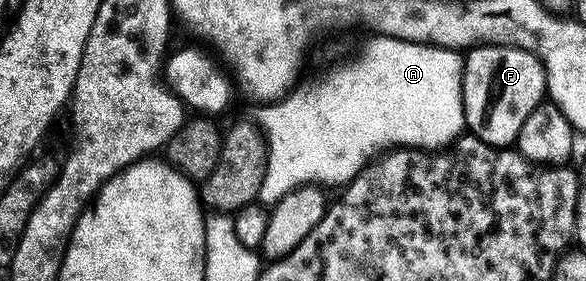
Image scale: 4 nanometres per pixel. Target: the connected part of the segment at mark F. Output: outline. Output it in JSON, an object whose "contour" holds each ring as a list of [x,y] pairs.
{"contour":[[[507,45],[507,46],[476,46],[471,48],[463,56],[464,60],[464,122],[467,130],[479,137],[482,141],[486,141],[492,147],[506,147],[515,144],[520,138],[520,130],[522,125],[526,125],[526,117],[530,117],[530,113],[534,113],[534,109],[540,103],[545,102],[546,95],[544,90],[550,87],[548,82],[548,74],[544,72],[544,60],[540,58],[539,54],[535,50],[529,49],[529,51],[523,51],[520,45]]]}

